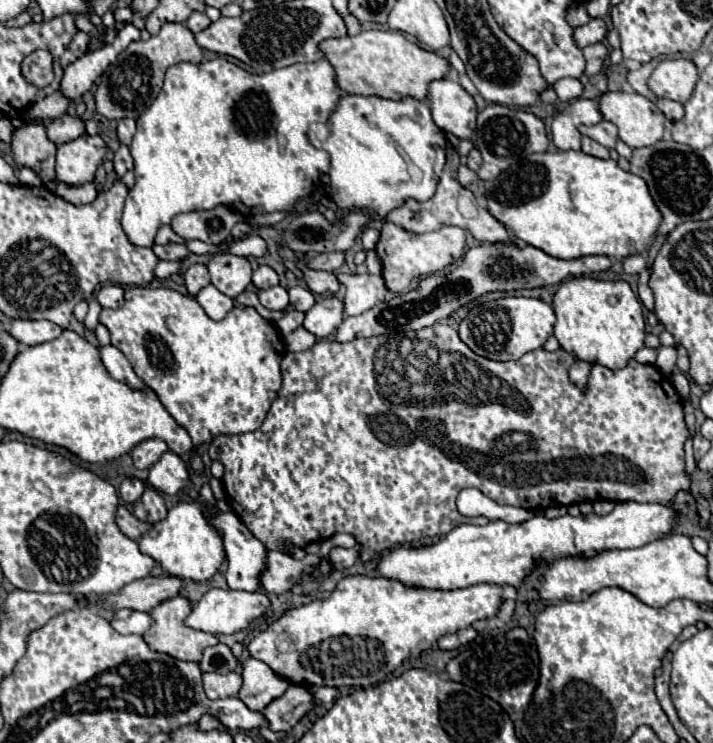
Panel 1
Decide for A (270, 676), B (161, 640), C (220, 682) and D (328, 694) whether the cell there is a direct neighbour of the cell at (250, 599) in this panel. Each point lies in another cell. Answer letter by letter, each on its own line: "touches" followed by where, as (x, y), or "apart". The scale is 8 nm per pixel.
A: apart
B: touches (196, 628)
C: apart
D: apart

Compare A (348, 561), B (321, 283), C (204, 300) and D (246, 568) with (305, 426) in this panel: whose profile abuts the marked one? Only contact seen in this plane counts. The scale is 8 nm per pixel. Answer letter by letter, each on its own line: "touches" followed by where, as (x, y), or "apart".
A: touches (358, 551)
B: apart
C: apart
D: touches (248, 529)

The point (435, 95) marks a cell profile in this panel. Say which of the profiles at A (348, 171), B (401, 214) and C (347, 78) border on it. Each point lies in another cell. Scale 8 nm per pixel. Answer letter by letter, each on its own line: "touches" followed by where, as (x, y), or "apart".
A: touches (432, 118)
B: touches (454, 134)
C: touches (430, 82)

